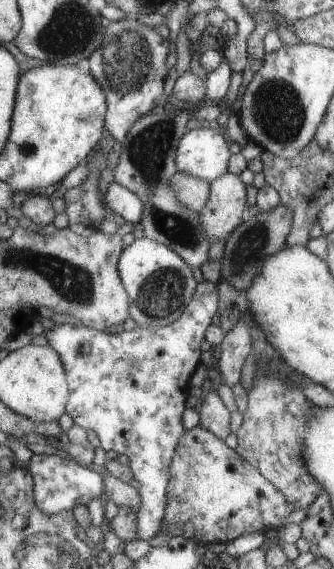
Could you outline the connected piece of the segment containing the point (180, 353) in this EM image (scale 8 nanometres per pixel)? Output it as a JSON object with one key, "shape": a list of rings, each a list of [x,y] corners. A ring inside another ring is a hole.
{"shape":[[[202,280],[197,284],[193,300],[181,314],[181,318],[168,326],[138,326],[131,331],[107,334],[90,327],[57,324],[45,331],[49,346],[55,348],[63,360],[68,374],[70,391],[66,413],[86,430],[98,436],[101,447],[106,452],[117,452],[130,459],[130,468],[134,479],[139,483],[141,508],[137,514],[137,539],[149,541],[160,534],[168,506],[168,487],[171,480],[173,458],[176,449],[185,433],[183,412],[190,406],[188,395],[191,387],[191,376],[201,363],[201,344],[206,340],[207,330],[220,310],[219,284]]]}

